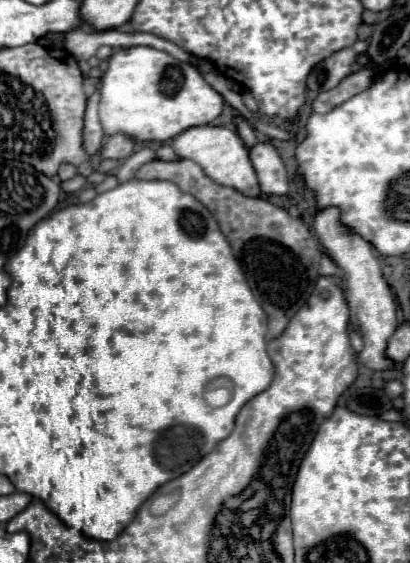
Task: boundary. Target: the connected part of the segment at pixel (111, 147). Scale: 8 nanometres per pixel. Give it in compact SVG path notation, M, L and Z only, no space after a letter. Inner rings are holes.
M116 133L116 135L106 137L100 155L102 159L126 159L134 153L134 147L136 143L132 137L126 137L124 133Z

